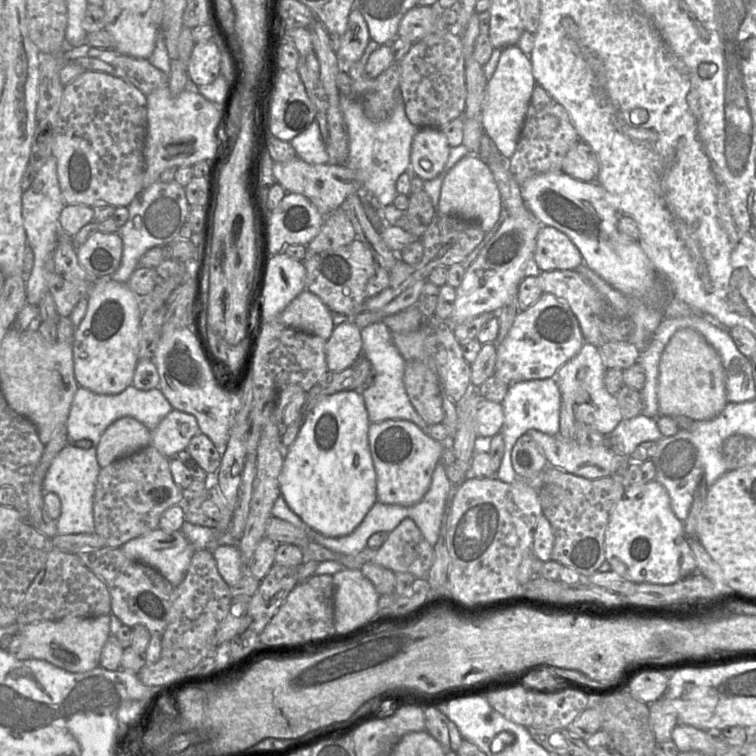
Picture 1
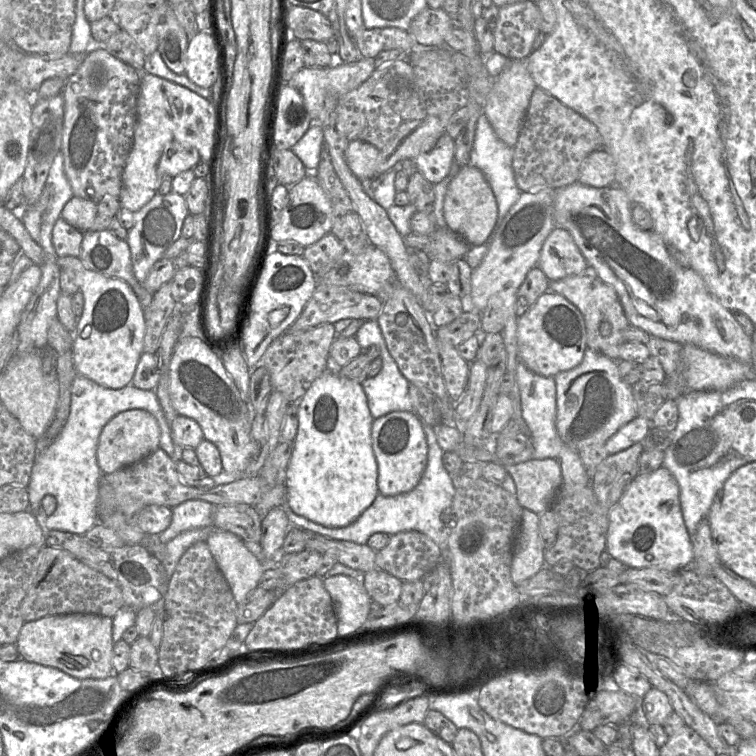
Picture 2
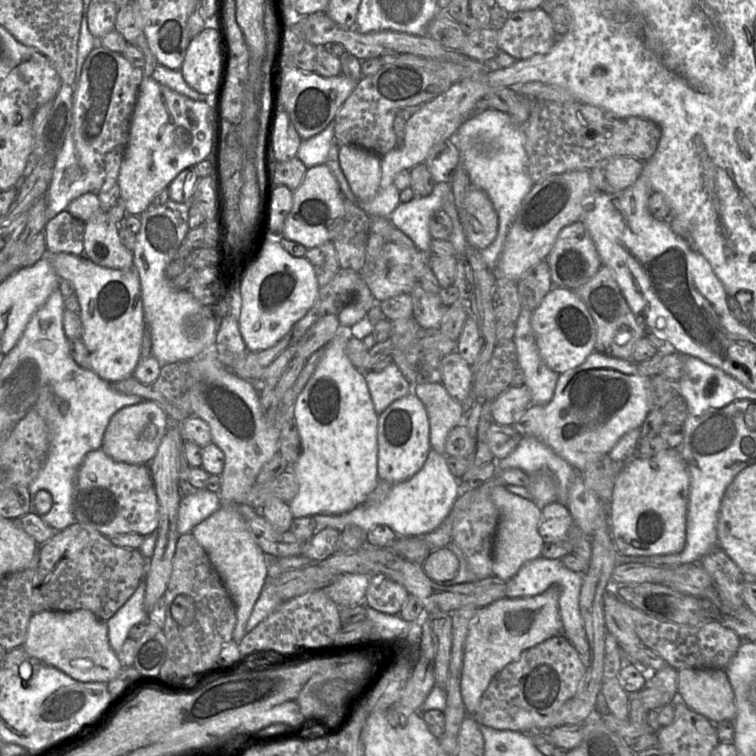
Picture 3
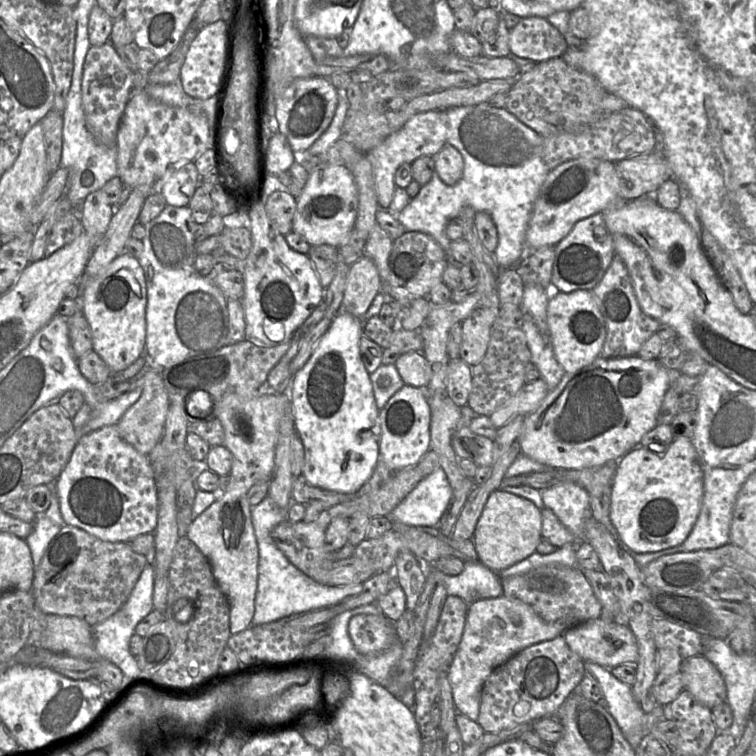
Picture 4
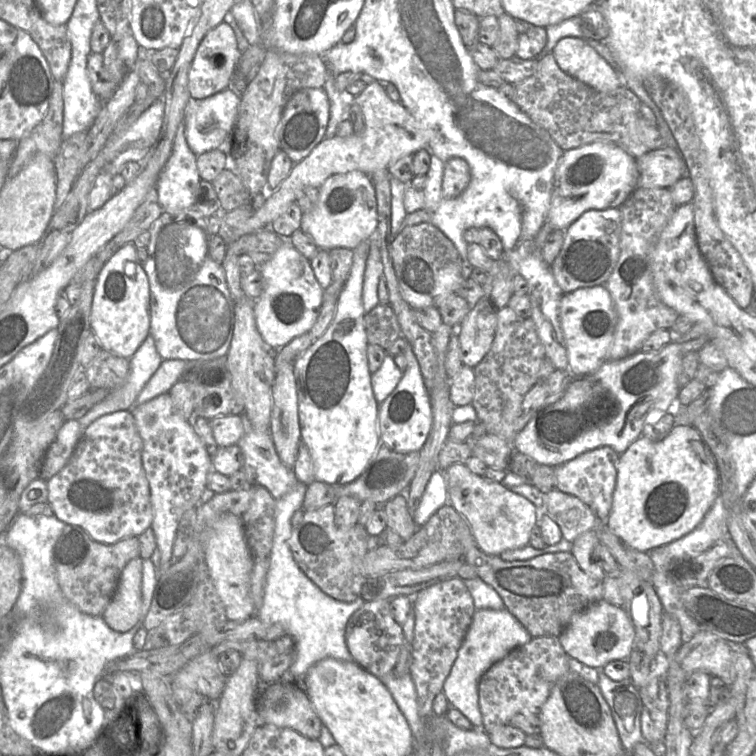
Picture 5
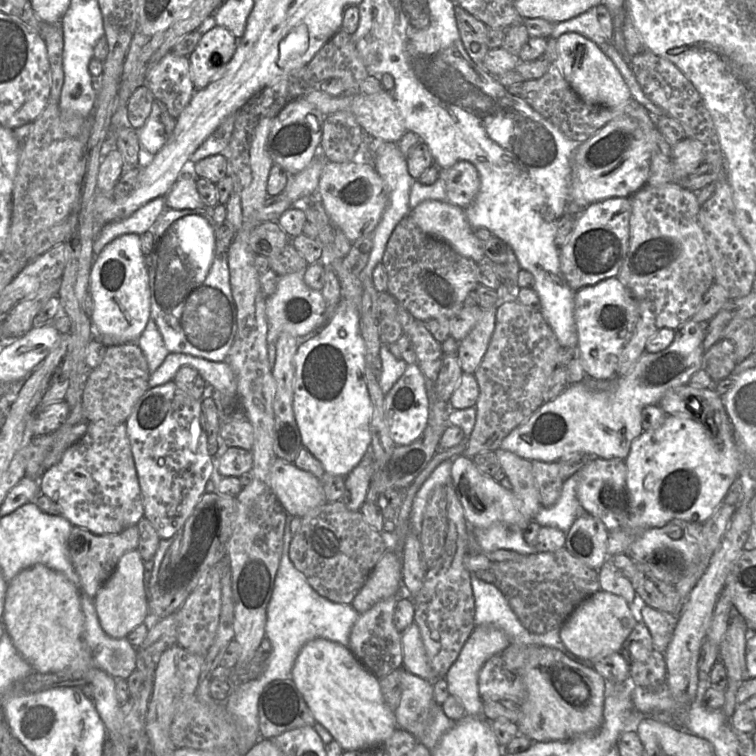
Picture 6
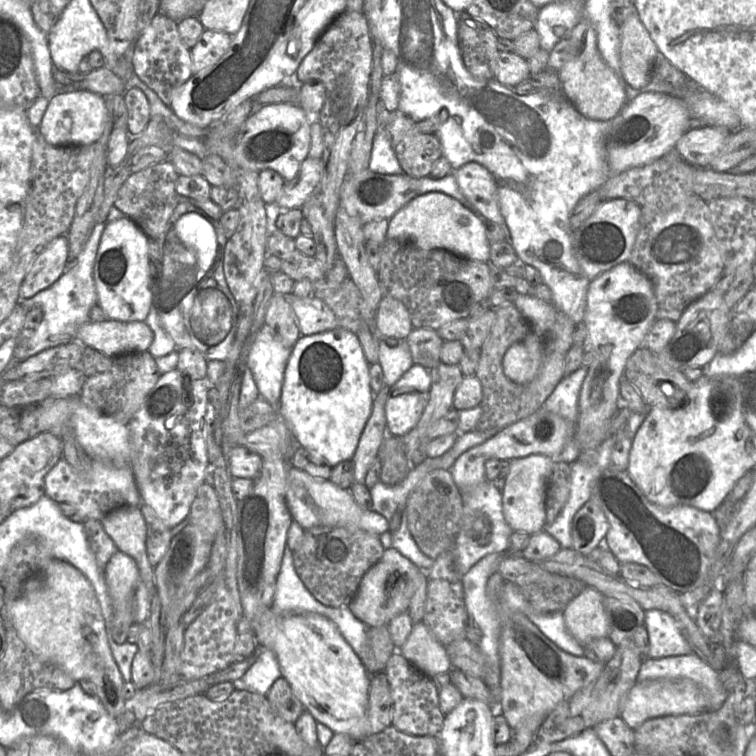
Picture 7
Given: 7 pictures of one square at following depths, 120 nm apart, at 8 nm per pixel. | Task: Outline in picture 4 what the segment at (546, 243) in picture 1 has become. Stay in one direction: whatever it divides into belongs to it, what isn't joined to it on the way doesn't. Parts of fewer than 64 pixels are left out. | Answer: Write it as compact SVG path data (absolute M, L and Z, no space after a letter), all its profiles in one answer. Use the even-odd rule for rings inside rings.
M596 213L578 221L554 248L555 257L551 283L557 292L592 290L602 279L614 256L612 236L606 226L604 213Z

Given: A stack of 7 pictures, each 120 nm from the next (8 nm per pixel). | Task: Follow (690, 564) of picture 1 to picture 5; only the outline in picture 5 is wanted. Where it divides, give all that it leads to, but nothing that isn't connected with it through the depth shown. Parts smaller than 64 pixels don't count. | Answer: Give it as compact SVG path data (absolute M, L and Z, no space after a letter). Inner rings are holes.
M675 425L663 440L652 441L640 436L620 454L612 509L606 523L609 530L629 547L647 553L692 532L719 496L717 465L701 434L692 425Z

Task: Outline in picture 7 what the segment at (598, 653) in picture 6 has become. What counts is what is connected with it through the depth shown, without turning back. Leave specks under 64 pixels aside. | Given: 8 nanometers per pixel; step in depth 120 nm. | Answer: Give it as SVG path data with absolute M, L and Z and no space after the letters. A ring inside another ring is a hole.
M586 587L563 611L567 631L581 645L593 639L609 637L604 598L596 589Z

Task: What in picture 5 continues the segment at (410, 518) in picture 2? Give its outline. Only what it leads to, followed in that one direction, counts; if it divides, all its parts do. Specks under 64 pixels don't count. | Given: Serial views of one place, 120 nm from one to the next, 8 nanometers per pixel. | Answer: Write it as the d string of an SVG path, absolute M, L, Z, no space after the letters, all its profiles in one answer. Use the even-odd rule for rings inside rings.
M441 470L430 477L419 503L413 510L413 520L418 527L424 526L430 517L448 503L447 484Z

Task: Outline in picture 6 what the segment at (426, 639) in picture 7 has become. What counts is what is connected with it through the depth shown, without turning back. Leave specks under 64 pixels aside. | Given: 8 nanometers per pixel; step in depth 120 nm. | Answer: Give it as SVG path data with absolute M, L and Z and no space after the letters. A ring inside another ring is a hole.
M415 622L402 633L402 648L404 669L428 681L435 680L419 627Z

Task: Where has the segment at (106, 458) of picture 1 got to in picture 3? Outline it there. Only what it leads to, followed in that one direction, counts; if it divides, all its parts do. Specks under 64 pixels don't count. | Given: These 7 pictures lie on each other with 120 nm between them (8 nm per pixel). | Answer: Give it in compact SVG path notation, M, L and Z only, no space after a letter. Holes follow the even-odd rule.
M143 400L139 404L126 406L110 419L104 433L101 449L117 462L149 465L170 424L170 418L166 412L153 401Z

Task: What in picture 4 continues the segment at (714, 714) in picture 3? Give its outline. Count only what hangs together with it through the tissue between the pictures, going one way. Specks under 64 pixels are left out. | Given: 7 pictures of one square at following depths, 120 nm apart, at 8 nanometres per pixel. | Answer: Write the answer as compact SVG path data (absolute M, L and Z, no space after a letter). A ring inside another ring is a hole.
M704 656L683 660L680 672L685 689L711 710L727 700L727 688L721 673Z

